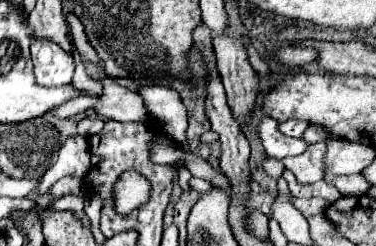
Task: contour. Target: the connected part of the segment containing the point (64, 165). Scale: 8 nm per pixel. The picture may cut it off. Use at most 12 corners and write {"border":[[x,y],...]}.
{"border":[[68,137],[58,161],[36,187],[42,197],[64,175],[90,171],[88,139]]}

